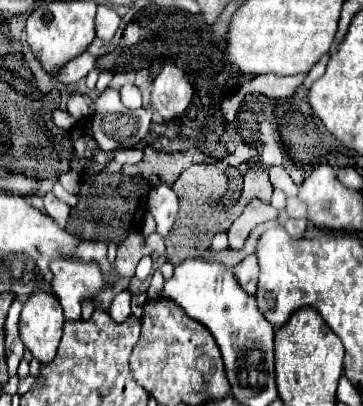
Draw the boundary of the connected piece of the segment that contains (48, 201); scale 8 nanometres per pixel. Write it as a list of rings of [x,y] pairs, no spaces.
[[[51,191],[43,195],[43,203],[45,203],[45,213],[49,217],[53,217],[61,227],[65,227],[65,223],[69,219],[69,205],[63,203],[61,199],[57,199]]]

